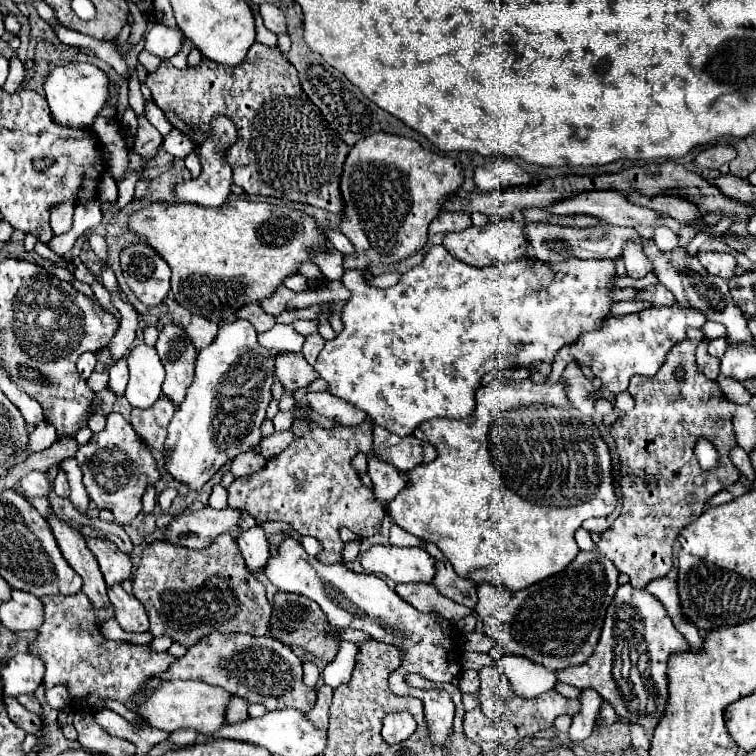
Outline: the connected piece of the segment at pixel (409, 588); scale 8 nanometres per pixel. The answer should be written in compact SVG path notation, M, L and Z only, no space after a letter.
M397 584L395 592L419 612L433 612L451 622L457 622L463 616L471 614L469 608L459 606L449 598L443 598L433 584Z

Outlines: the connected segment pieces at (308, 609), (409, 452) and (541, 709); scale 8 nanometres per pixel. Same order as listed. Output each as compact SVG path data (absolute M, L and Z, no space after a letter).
M277 592L275 594L275 604L273 604L273 616L271 616L271 630L269 634L273 638L279 638L283 642L289 642L291 646L301 646L305 648L309 654L313 654L319 660L331 662L335 660L337 652L339 652L339 642L335 642L327 630L333 630L327 626L327 620L323 618L323 612L319 610L319 606L315 606L315 602L311 602L309 598L303 598L299 594L285 594L285 592Z
M375 426L373 430L373 454L393 464L399 472L413 470L415 466L437 458L437 452L431 444L417 440L415 436L399 438L381 426Z
M499 662L489 666L489 668L483 668L479 672L479 678L481 678L481 686L479 686L481 712L485 716L489 716L491 720L503 720L503 722L513 724L517 728L519 738L531 738L531 736L537 734L537 730L551 728L555 718L561 716L561 714L569 714L569 716L577 714L577 700L563 698L555 690L539 694L537 698L521 698L521 696L517 696L515 690L511 688L507 676L503 674L503 670L499 670Z

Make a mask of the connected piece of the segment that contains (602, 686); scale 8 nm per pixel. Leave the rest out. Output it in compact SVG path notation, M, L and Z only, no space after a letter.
M631 584L619 586L607 608L603 630L593 654L585 664L557 672L557 680L575 688L595 688L605 702L615 708L619 718L641 724L653 732L665 714L667 690L667 660L675 652L689 652L691 646L675 630L663 604L645 590L635 590Z

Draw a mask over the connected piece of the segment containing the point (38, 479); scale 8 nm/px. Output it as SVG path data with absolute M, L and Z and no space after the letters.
M29 472L21 478L21 490L25 496L47 496L49 480L43 472Z

